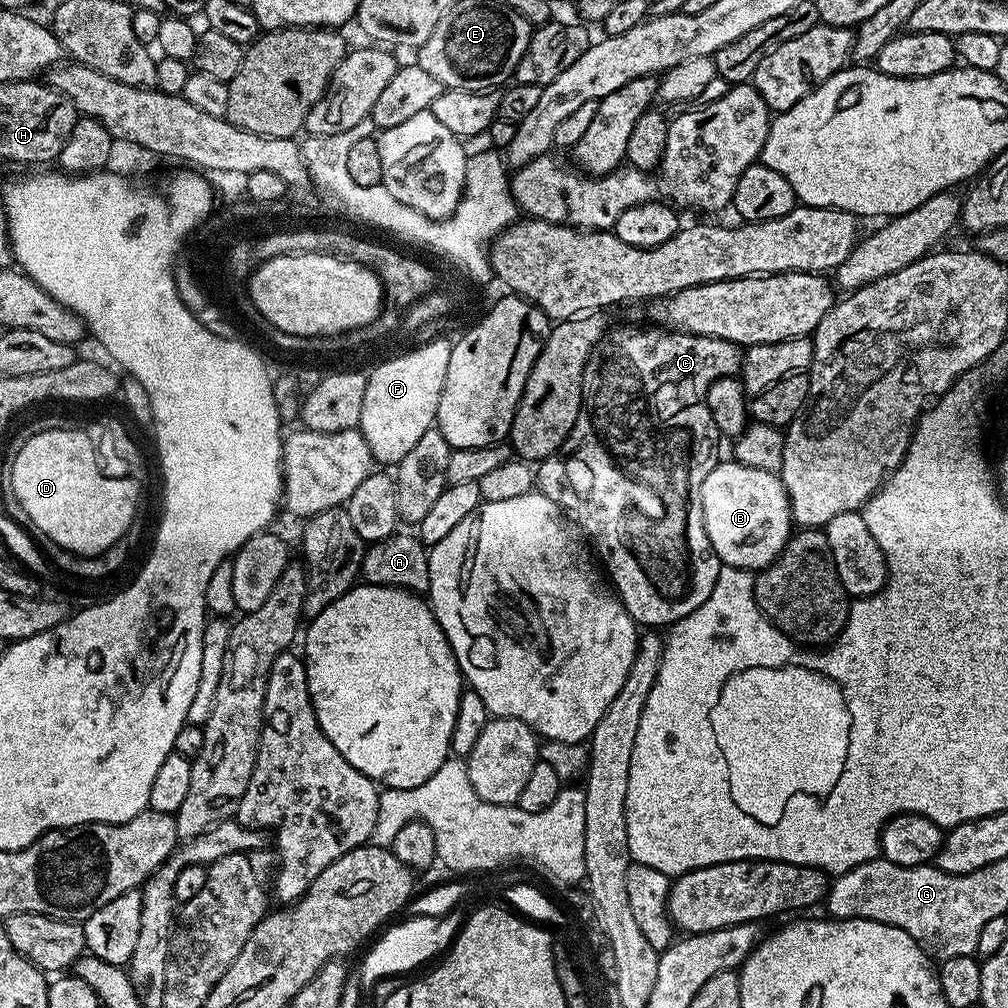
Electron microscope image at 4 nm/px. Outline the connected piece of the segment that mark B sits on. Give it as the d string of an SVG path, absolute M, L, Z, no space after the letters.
M735 458L721 459L714 466L714 470L706 474L706 482L702 482L702 518L706 534L710 538L710 546L714 554L718 554L721 565L729 568L747 568L753 574L770 566L770 562L778 558L788 539L794 535L790 498L779 475L770 470L740 464Z

